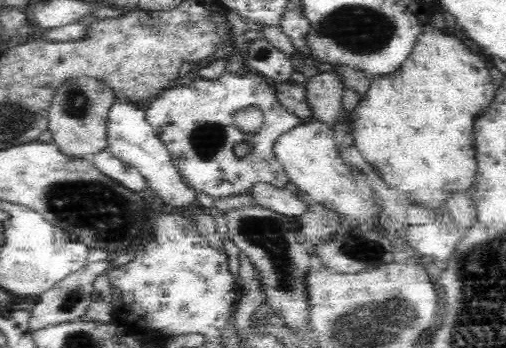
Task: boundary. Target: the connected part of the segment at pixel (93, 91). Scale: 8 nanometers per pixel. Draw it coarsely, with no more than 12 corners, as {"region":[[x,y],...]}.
{"region":[[88,75],[53,90],[48,130],[70,156],[107,147],[115,91]]}

